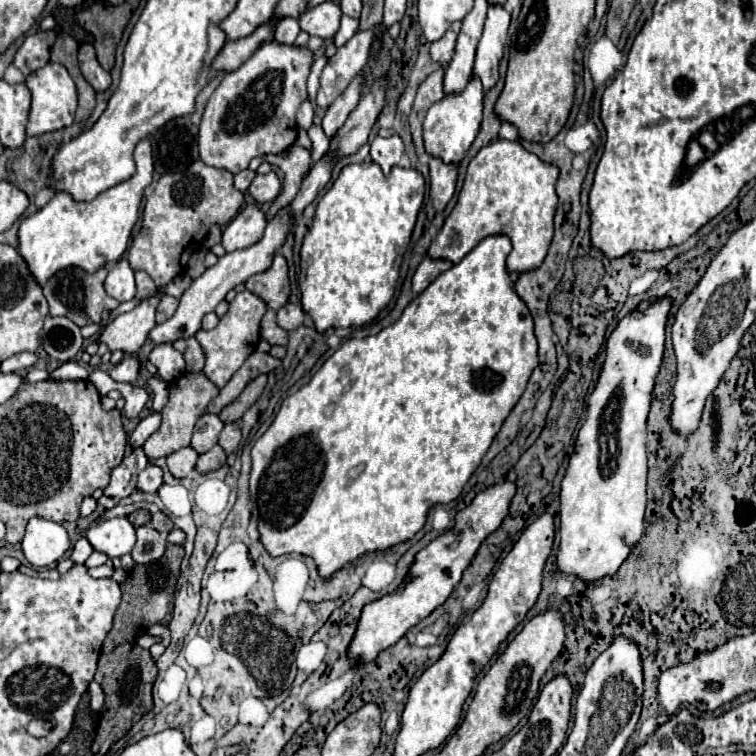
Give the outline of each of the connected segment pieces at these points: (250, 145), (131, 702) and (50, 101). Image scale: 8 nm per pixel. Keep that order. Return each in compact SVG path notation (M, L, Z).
M275 40L269 44L261 44L259 50L237 70L229 72L213 96L209 98L203 120L199 126L199 154L207 166L227 170L237 174L249 166L249 162L257 156L267 154L283 154L297 138L297 122L295 114L303 100L307 100L307 76L313 64L313 54L309 48L293 48L277 44Z
M123 644L117 646L111 654L101 654L95 672L95 682L99 682L105 692L103 714L99 718L95 738L95 744L101 748L101 752L107 752L113 742L123 738L131 730L131 726L153 708L151 688L155 678L157 678L155 660L151 658L149 650L143 650L137 644Z
M49 62L47 66L29 74L25 80L25 86L29 88L29 92L33 96L31 114L29 114L29 122L27 122L27 136L55 132L55 130L61 130L61 128L67 128L73 124L75 110L77 110L77 92L75 92L75 84L73 84L69 72L61 64Z

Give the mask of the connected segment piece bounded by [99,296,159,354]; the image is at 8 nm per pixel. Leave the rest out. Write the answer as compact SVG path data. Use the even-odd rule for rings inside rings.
M159 296L141 300L131 312L113 318L99 334L99 340L107 344L111 352L121 350L125 354L135 354L149 338L149 332L155 328L157 304L159 304Z

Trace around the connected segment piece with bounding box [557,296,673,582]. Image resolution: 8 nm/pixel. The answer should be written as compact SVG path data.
M669 296L649 300L643 308L635 308L621 318L605 340L599 380L587 400L587 418L561 482L561 546L557 566L585 582L617 572L643 534L647 416L663 360L665 324L671 304Z

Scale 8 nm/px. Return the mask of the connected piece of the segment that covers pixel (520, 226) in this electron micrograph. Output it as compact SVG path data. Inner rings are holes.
M493 140L491 144L483 146L469 162L459 202L430 245L429 256L447 258L457 264L485 236L507 234L513 242L507 268L519 274L539 268L553 238L557 176L559 168L555 164L545 164L539 160L539 156L527 152L519 142Z

